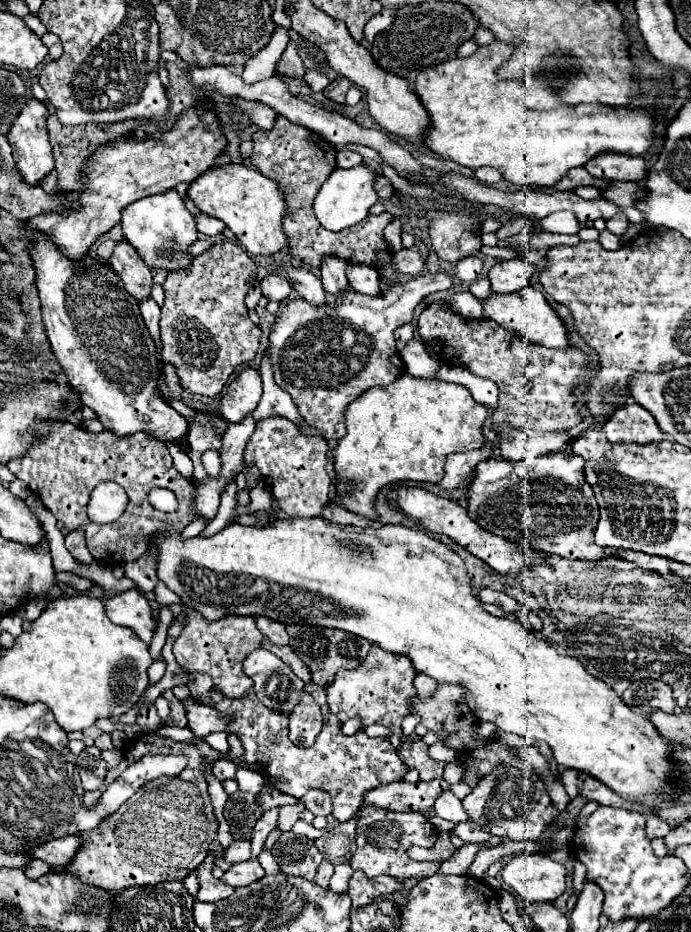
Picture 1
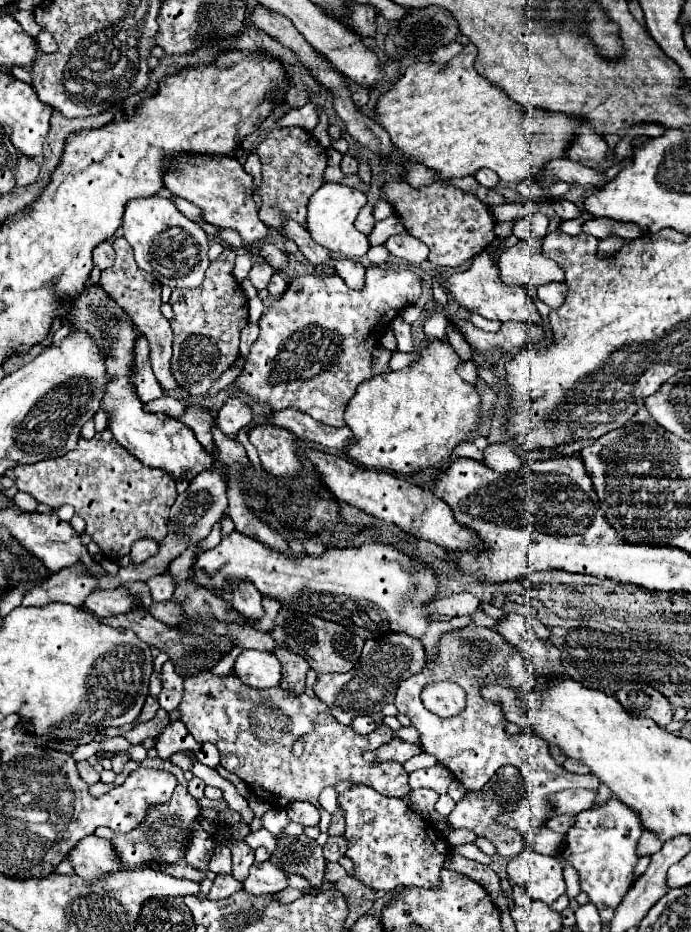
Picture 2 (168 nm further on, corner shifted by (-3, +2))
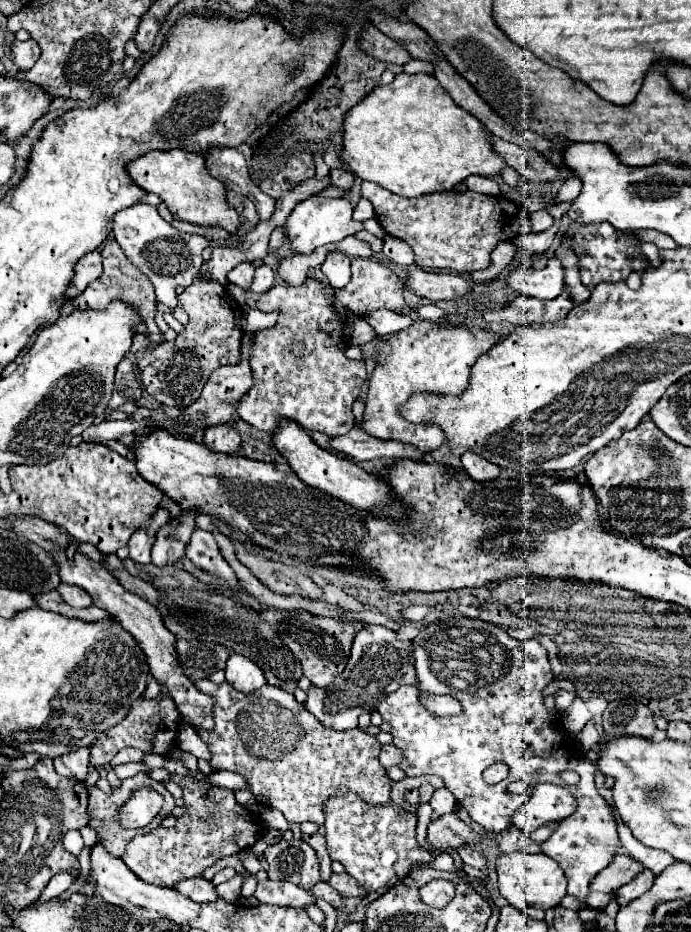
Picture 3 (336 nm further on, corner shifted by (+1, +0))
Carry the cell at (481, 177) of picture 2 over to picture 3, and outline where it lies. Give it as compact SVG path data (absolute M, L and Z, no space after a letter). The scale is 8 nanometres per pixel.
M468 176L464 180L464 184L468 186L468 190L480 192L480 194L500 194L498 182L494 178L486 178L486 176Z

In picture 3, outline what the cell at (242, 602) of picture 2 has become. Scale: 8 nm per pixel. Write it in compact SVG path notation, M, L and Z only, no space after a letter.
M196 528L190 542L186 544L186 556L202 570L206 570L208 574L228 582L230 586L238 584L238 578L234 574L234 570L230 568L230 564L222 558L220 548L212 536L212 532L200 530Z

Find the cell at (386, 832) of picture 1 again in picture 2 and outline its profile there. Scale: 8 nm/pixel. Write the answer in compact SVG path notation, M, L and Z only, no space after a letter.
M340 782L336 792L346 812L346 856L354 862L354 876L360 882L386 892L398 890L398 886L434 888L438 884L442 864L448 858L447 842L438 830L410 810L402 798L386 798L368 786L350 782Z

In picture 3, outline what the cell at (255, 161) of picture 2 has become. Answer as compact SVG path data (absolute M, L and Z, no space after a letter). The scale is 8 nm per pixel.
M242 196L242 218L246 220L246 222L250 222L250 224L256 224L258 222L258 212L256 212L256 208L254 208L254 204L246 198L246 196Z

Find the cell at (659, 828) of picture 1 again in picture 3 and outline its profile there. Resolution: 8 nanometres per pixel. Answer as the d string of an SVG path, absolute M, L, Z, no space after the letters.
M618 854L602 872L598 872L598 876L592 880L590 888L598 890L598 892L614 894L620 886L628 884L642 870L644 870L644 866L640 862L632 860L626 854Z

